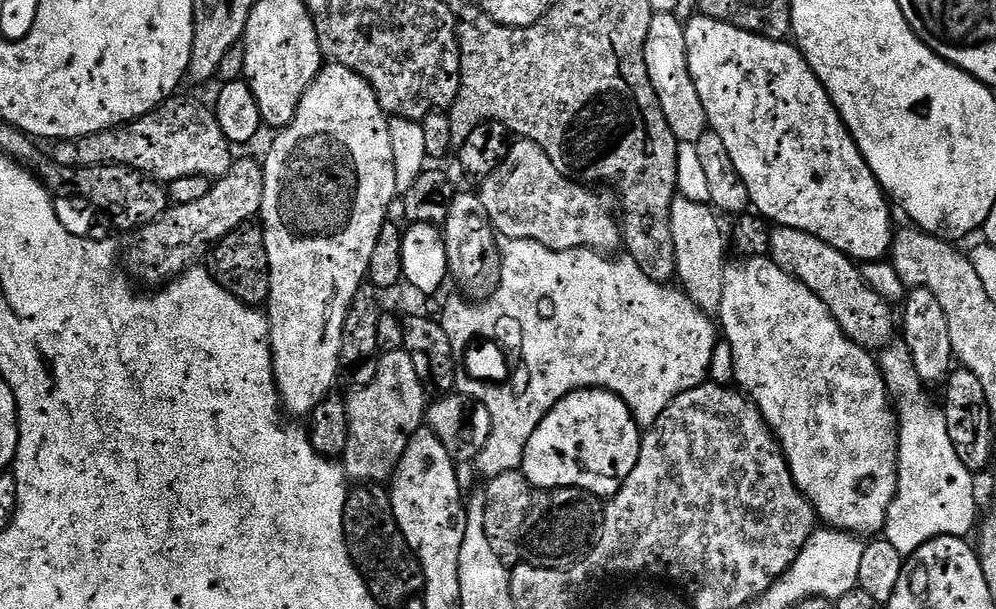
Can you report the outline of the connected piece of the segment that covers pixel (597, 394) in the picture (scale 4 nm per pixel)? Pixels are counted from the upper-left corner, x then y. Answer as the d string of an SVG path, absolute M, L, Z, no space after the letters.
M581 388L568 393L543 413L536 426L536 436L533 436L531 444L525 446L522 471L529 484L540 490L547 484L569 486L572 483L593 497L611 498L624 485L630 470L634 470L641 439L641 425L632 417L632 412L621 396L607 392L604 388Z

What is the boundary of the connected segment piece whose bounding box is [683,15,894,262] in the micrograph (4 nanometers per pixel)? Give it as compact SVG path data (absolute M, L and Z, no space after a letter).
M697 15L696 20L683 25L684 29L684 52L688 56L686 70L698 90L698 98L704 107L704 113L708 116L707 127L718 134L726 146L726 154L730 162L738 170L742 182L748 191L748 198L751 207L755 209L761 217L769 221L777 220L777 225L785 228L797 228L799 232L809 232L811 236L817 236L819 240L824 240L832 248L837 248L845 256L853 261L860 260L880 260L889 255L893 244L894 227L892 228L892 216L888 213L890 201L880 189L880 183L874 178L872 171L868 169L867 162L862 158L856 143L852 141L848 127L840 120L836 108L832 105L832 100L828 96L823 86L818 82L818 78L810 70L810 66L804 60L804 55L795 43L785 42L780 38L771 36L759 36L753 32L742 30L738 26L730 26L726 22L709 20L707 16Z

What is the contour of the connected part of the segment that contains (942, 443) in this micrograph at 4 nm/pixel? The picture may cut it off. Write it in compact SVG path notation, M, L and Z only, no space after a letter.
M908 354L900 357L892 356L882 364L882 372L886 377L886 388L889 393L908 392L900 402L898 410L898 459L896 462L896 497L888 508L886 521L886 538L894 550L901 554L917 552L923 544L929 544L939 536L967 537L976 518L976 484L974 474L958 458L958 450L954 450L954 442L950 442L948 427L939 409L930 412L928 400L920 392L914 392L922 386L912 365L912 358Z

